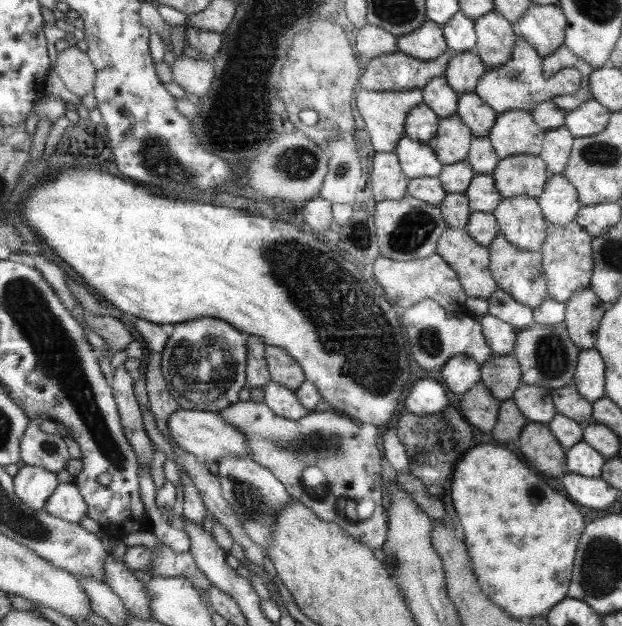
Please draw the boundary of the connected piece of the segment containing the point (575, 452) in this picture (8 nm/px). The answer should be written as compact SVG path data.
M586 442L575 444L568 449L568 468L570 473L586 477L600 477L606 458Z

